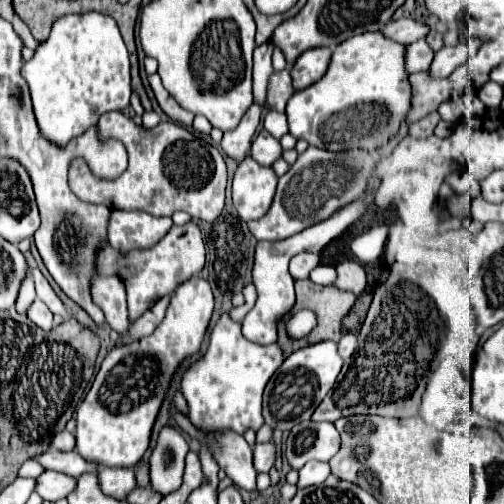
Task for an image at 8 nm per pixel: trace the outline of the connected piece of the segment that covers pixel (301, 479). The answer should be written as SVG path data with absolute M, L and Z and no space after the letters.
M310 461L298 471L298 489L310 487L310 485L320 485L326 477L330 475L330 465L322 461Z

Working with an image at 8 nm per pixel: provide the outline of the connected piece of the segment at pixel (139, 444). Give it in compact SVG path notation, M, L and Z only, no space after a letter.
M190 277L170 297L164 321L150 337L112 349L76 409L76 451L98 467L134 467L148 449L150 431L180 361L200 349L214 309L210 283Z

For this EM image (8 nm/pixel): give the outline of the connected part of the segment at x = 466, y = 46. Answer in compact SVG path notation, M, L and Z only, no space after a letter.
M468 39L466 43L458 43L454 47L442 47L434 55L434 61L428 69L430 77L448 77L458 65L462 65L468 57L472 57L480 45L482 45L482 41Z

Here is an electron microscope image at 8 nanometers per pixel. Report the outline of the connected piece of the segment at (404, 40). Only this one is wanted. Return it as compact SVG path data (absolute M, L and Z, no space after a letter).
M398 19L398 21L390 21L382 29L382 35L392 41L398 41L402 45L408 45L408 43L414 43L416 39L426 37L428 31L430 29L426 23L418 23L414 19Z

